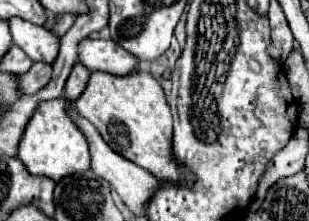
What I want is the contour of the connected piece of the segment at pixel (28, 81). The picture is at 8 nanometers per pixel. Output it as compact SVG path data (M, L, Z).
M35 62L35 64L31 66L31 70L21 76L21 80L19 80L19 82L23 82L23 84L21 84L21 90L23 90L25 94L29 94L29 96L37 94L41 88L45 88L45 86L49 84L51 74L53 74L53 64Z

